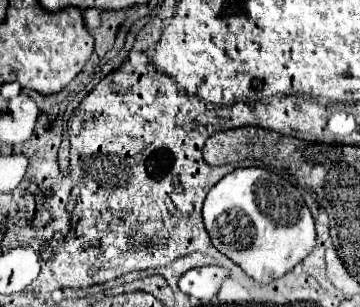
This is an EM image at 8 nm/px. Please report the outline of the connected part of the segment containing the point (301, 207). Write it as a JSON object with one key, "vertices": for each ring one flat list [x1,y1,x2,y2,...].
{"vertices":[[238,168,226,174,208,192,202,216,212,244,260,284,288,274,316,246,314,218,302,194,266,168]]}

